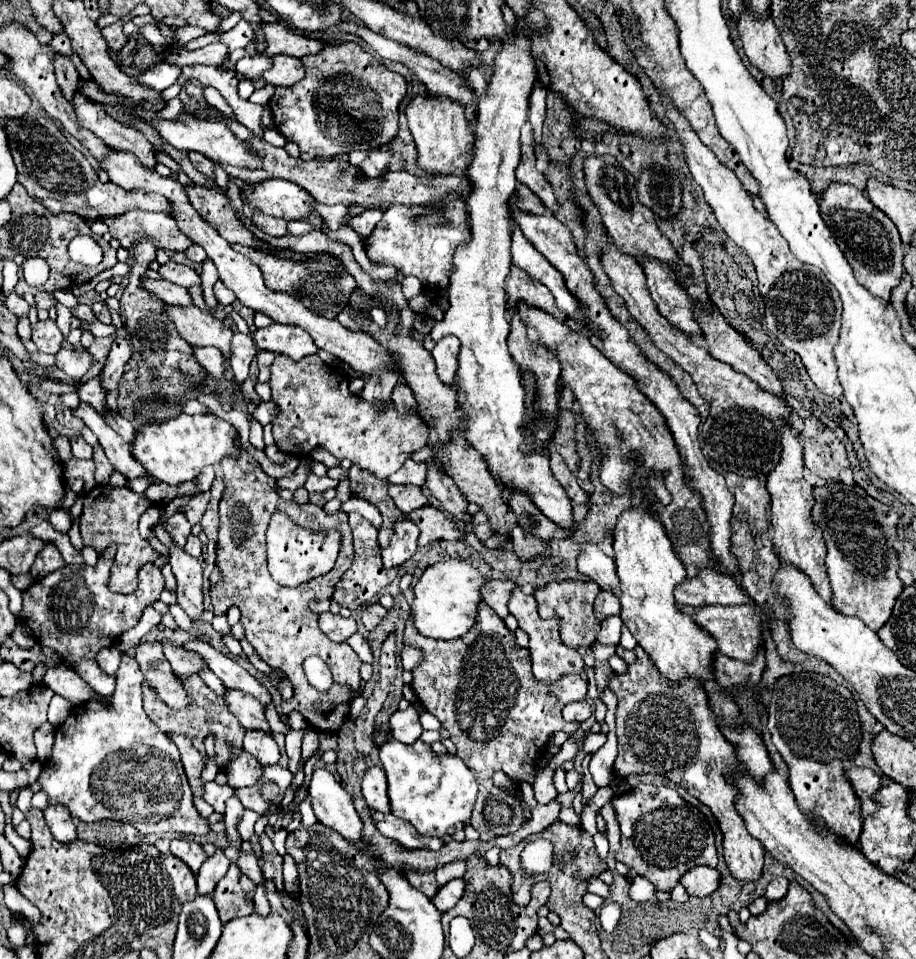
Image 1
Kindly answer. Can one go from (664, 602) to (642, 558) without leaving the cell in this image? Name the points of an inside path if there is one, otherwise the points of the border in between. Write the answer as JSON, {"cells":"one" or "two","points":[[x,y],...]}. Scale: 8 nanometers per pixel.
{"cells":"one","points":[[656,579]]}

